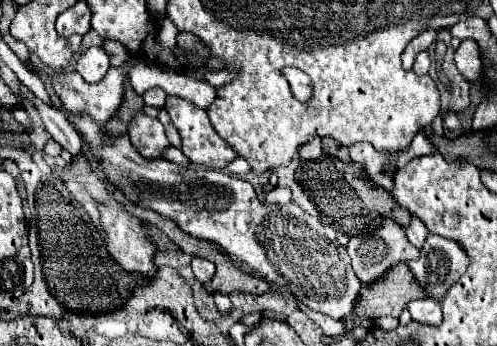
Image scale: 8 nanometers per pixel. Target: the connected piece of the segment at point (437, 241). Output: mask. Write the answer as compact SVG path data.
M430 233L426 245L420 249L420 259L410 261L408 265L426 293L442 299L468 269L468 261L470 259L458 241Z

